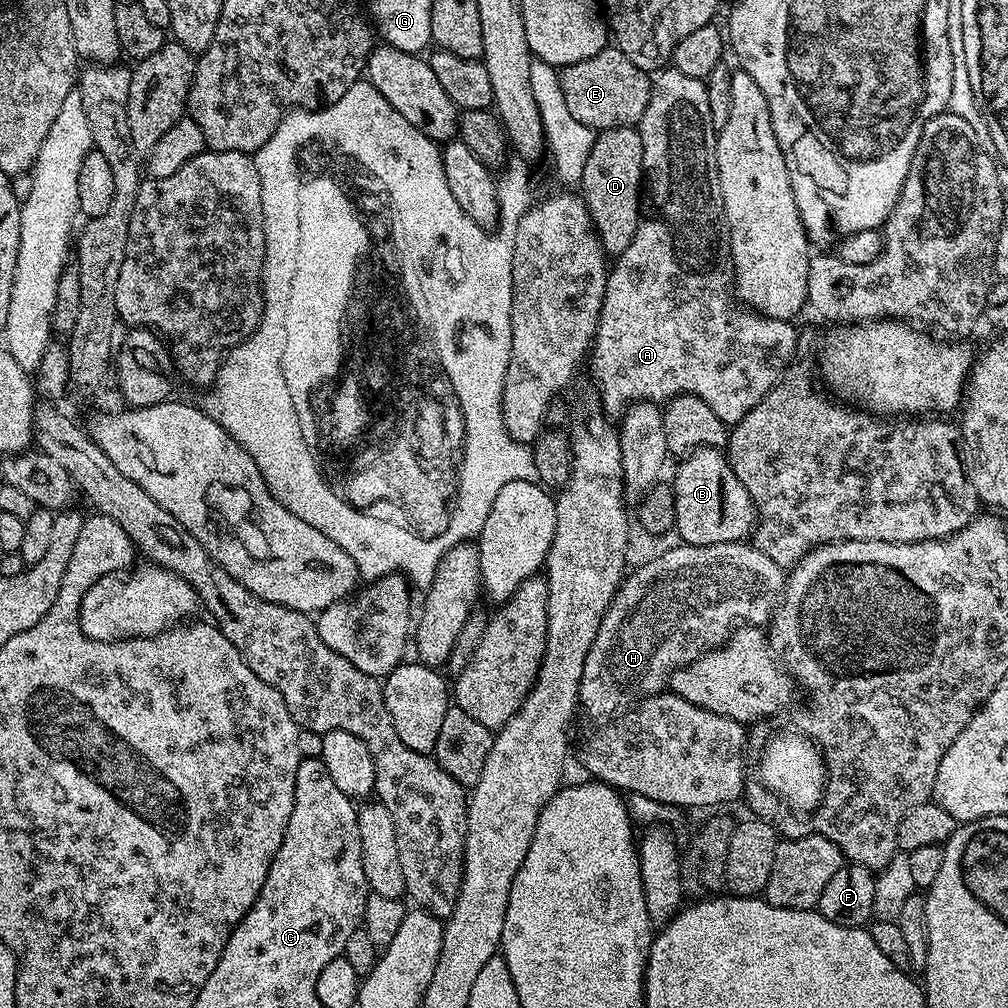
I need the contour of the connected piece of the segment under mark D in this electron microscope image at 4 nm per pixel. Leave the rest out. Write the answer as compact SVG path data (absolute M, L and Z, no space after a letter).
M635 127L601 131L590 150L590 158L586 158L586 170L582 170L578 192L590 210L600 245L609 257L621 256L638 230L644 179L644 151L639 131Z

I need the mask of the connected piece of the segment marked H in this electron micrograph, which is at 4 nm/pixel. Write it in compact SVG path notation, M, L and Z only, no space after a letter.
M735 540L710 546L680 542L677 545L646 561L637 572L629 571L625 575L592 643L596 647L596 660L608 656L608 674L602 688L612 688L612 702L618 702L620 710L622 702L636 706L647 697L659 696L669 687L675 669L685 668L704 653L721 647L737 626L767 625L784 591L785 569L770 562L751 542Z

